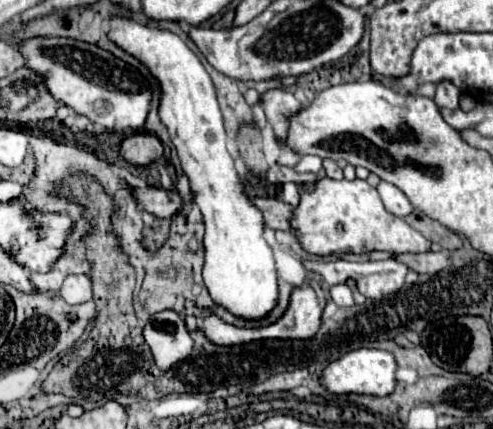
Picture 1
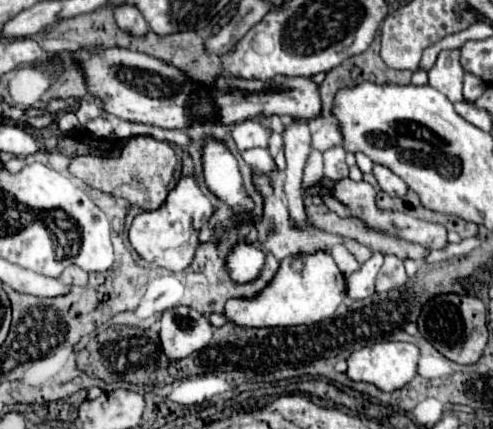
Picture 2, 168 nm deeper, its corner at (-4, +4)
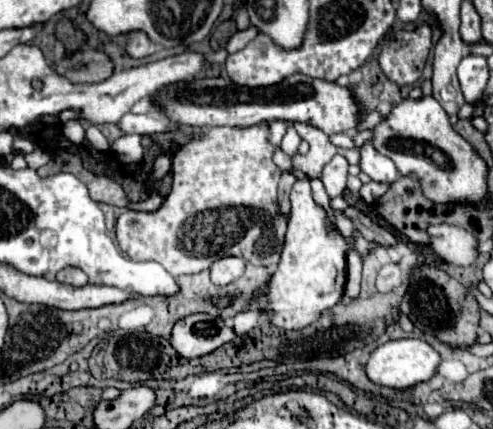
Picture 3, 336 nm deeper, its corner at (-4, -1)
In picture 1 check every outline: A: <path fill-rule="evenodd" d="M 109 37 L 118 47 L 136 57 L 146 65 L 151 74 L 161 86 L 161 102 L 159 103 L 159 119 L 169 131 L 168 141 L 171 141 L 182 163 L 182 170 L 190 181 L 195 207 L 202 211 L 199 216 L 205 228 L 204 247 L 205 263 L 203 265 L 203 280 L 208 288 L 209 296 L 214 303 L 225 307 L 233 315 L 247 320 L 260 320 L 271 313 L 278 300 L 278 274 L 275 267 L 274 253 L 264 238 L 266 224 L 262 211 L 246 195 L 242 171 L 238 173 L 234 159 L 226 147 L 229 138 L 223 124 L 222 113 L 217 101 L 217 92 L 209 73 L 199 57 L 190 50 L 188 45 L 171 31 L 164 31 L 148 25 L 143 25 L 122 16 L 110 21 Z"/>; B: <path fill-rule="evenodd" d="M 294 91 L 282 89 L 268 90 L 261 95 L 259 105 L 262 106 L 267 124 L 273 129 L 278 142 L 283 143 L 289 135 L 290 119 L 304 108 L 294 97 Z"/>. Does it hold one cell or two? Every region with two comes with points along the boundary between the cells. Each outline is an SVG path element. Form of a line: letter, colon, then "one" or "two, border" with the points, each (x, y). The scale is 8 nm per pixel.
A: one
B: one

